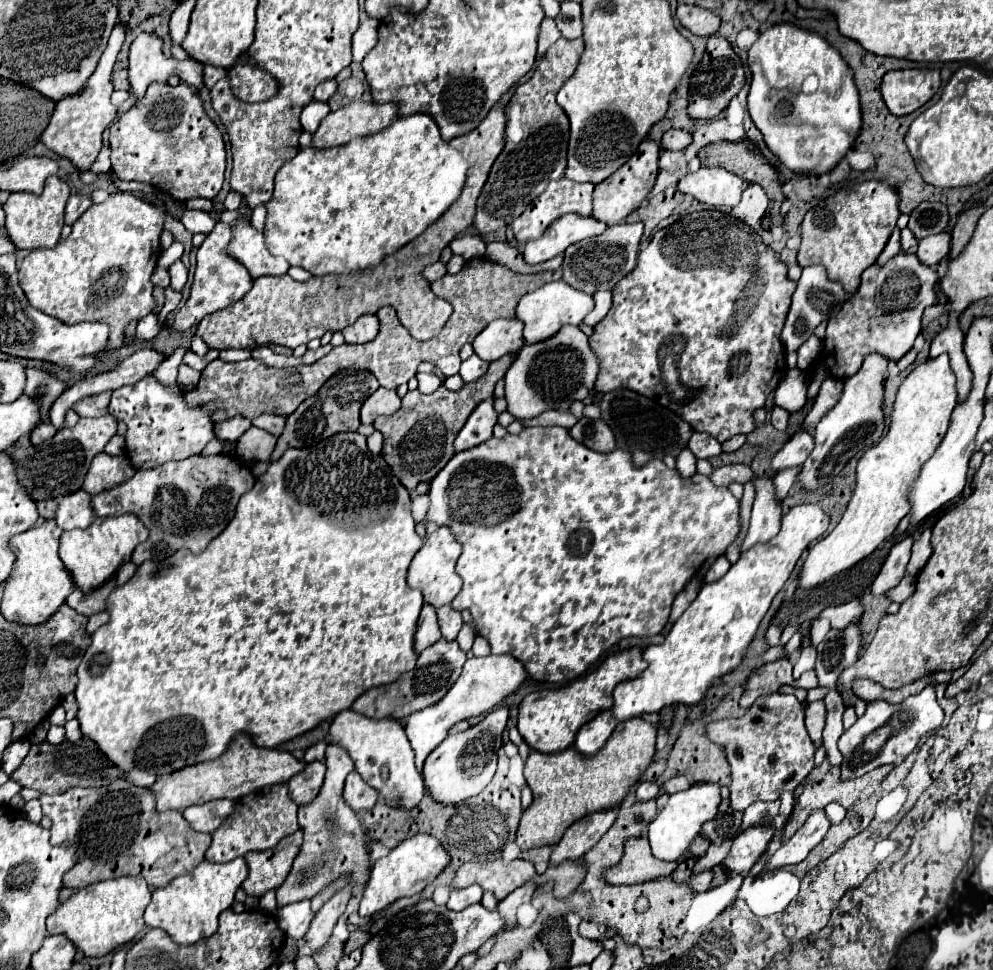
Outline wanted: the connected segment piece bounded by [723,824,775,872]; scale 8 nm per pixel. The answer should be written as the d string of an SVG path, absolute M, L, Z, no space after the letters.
M769 824L745 828L735 838L731 852L723 864L733 872L749 872L753 864L759 860L759 856L765 852L773 834L775 834L775 828L769 828Z

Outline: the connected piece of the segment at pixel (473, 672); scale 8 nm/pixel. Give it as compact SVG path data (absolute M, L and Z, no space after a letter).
M509 654L503 656L485 656L485 658L471 658L465 662L461 676L453 684L453 688L445 694L443 700L439 700L433 708L425 708L421 712L415 712L409 716L409 722L405 726L405 734L411 742L411 748L415 750L417 768L423 768L425 758L445 740L447 732L467 718L481 716L485 712L491 712L493 708L507 702L509 696L513 696L521 684L525 682L527 672L519 660L515 660Z

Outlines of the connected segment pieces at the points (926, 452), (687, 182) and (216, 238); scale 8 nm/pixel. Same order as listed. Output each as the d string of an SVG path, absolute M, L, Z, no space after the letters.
M941 354L929 358L911 370L897 392L889 432L885 432L857 464L857 486L841 522L809 550L801 568L801 588L815 588L839 572L849 570L895 532L901 518L909 514L909 496L905 496L905 492L909 492L909 484L913 484L925 460L929 460L941 444L955 404L957 390L949 356Z
M705 168L679 180L679 190L709 206L735 206L743 194L743 180L725 168Z
M217 222L213 232L203 242L203 246L197 250L197 268L195 268L195 276L193 276L193 284L191 284L191 296L185 302L185 306L181 310L177 310L175 320L169 324L169 330L185 332L185 330L197 326L205 316L227 308L235 300L241 300L245 296L245 292L251 288L253 278L249 276L245 266L241 266L237 260L233 260L225 252L229 238L231 238L231 226Z

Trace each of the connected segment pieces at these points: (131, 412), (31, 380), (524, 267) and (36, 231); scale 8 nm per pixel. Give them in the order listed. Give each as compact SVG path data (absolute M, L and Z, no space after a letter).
M147 376L133 386L121 386L113 390L109 414L127 424L127 456L137 470L155 468L169 460L185 460L193 454L199 454L205 444L215 438L211 420L213 412L205 408L189 408L183 396L175 396L153 376Z
M27 368L27 382L25 382L25 394L37 398L43 406L43 416L49 414L51 404L55 402L57 396L65 390L65 384L59 382L53 374L47 374L43 370Z
M489 242L487 244L487 258L491 262L499 262L503 266L509 266L515 272L521 274L529 274L535 272L535 266L529 266L523 262L523 256L519 254L519 250L507 242Z
M49 176L45 180L45 190L41 194L17 192L9 194L9 200L3 204L7 214L7 230L17 248L55 248L61 238L63 228L63 210L69 198L69 186L57 176Z

